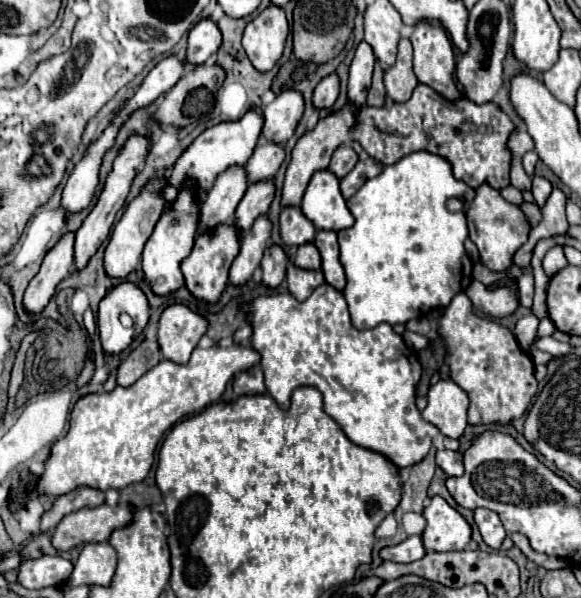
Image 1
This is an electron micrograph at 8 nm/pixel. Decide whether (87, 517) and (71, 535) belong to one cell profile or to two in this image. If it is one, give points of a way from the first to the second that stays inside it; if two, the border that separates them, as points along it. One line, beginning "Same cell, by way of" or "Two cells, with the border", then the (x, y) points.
Same cell, by way of (82, 529)

